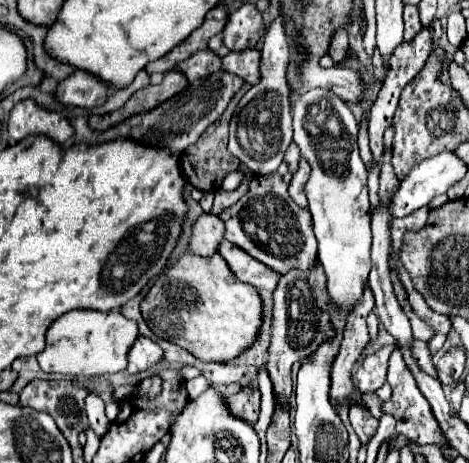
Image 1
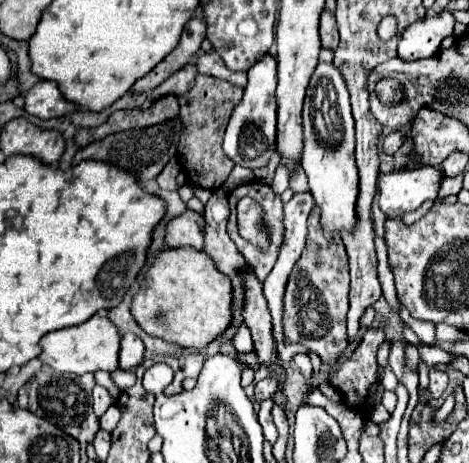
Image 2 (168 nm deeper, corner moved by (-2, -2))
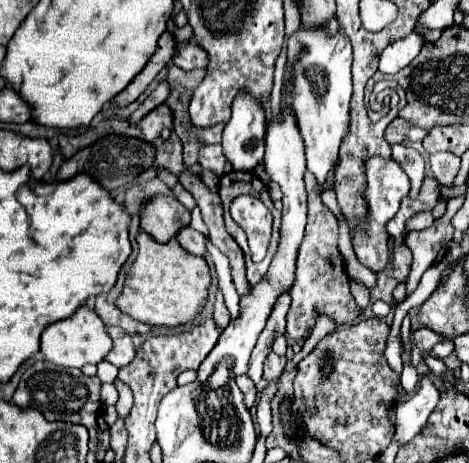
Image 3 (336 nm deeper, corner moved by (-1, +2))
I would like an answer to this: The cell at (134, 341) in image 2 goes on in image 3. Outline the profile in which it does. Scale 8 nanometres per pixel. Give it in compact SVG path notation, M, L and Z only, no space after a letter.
M110 326L108 328L108 334L110 338L114 340L114 348L108 352L106 360L118 368L130 364L134 360L134 354L136 354L136 348L134 348L134 342L132 342L132 336L126 334L122 328L118 326Z

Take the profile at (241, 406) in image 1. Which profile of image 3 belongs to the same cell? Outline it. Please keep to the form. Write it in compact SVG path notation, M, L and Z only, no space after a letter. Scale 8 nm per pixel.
M272 352L264 362L264 380L276 380L284 372L284 366L286 366L286 358L280 358Z

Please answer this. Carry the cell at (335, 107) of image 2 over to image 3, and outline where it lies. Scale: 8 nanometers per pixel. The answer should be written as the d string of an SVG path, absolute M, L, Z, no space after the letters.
M300 28L288 40L288 72L294 64L294 96L292 106L296 110L300 134L306 144L308 170L320 184L328 180L328 174L340 162L340 146L350 130L350 98L352 98L352 44L342 32L328 36L324 28L306 30Z

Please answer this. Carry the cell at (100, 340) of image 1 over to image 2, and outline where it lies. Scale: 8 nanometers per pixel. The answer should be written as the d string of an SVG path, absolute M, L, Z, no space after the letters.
M93 314L87 322L77 324L77 326L69 326L69 328L61 328L57 332L49 332L41 338L43 344L43 356L39 356L39 360L51 368L55 368L57 372L65 372L65 374L85 374L85 372L97 372L97 370L105 370L105 372L113 372L117 370L117 352L119 352L119 342L121 342L121 334L119 330L113 326L113 322L109 322L105 316L101 314Z

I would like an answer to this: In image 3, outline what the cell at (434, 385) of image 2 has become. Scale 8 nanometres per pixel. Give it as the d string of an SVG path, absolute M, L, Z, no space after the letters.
M430 378L420 380L420 388L414 396L408 396L396 408L396 440L400 444L410 442L424 426L430 412L436 408L440 398L440 390Z

